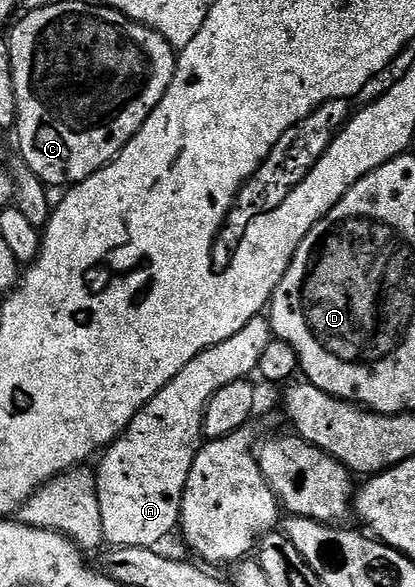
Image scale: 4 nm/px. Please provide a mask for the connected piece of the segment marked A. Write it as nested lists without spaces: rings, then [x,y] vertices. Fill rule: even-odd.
[[[260,314],[247,321],[235,337],[203,349],[195,361],[187,361],[173,380],[139,409],[137,416],[125,426],[124,433],[104,448],[95,474],[99,517],[105,543],[110,548],[156,548],[161,545],[157,543],[178,530],[184,486],[203,439],[201,426],[207,401],[223,385],[249,379],[258,370],[264,349],[274,339],[268,318]]]

